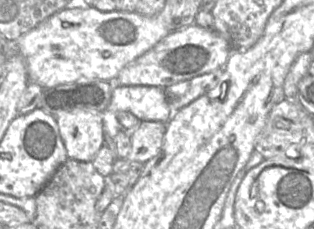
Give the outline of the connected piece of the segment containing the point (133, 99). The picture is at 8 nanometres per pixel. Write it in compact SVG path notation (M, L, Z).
M114 85L110 104L107 110L102 112L104 145L110 148L114 155L117 155L117 151L111 136L115 137L123 128L116 116L119 111L130 112L141 121L167 123L172 116L164 88L148 85Z

